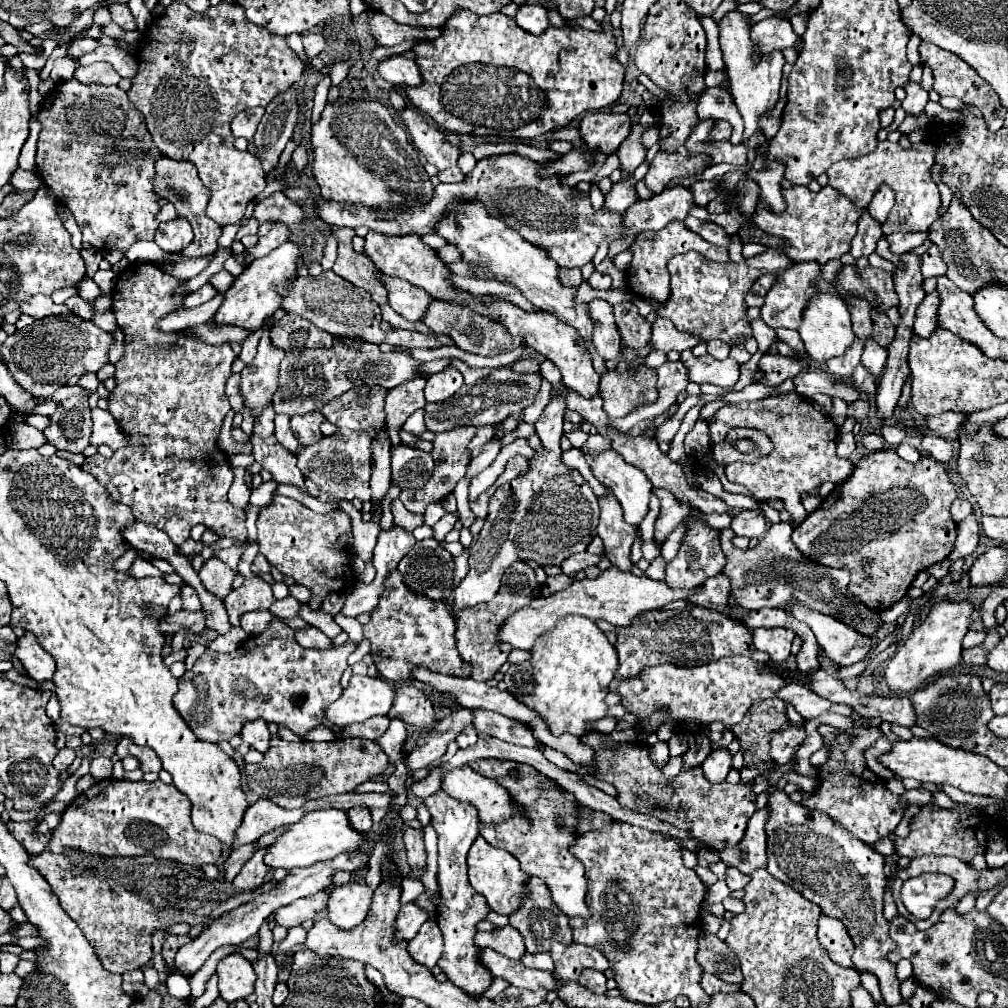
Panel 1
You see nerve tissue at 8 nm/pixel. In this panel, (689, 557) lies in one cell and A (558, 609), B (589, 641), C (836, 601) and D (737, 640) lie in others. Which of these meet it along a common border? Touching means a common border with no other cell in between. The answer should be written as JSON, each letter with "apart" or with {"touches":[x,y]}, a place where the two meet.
{"A":{"touches":[677,588]},"B":"apart","C":{"touches":[722,550]},"D":"apart"}

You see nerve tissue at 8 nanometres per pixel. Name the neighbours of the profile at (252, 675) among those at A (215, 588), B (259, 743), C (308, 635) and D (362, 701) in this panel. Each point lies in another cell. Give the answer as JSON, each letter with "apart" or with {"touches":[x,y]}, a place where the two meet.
{"A":"apart","B":{"touches":[252,721]},"C":{"touches":[308,647]},"D":{"touches":[330,704]}}

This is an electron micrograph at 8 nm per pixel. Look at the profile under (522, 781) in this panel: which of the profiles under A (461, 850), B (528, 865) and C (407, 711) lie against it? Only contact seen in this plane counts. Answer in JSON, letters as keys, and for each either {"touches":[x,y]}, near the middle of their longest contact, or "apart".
{"A":"apart","B":{"touches":[534,801]},"C":"apart"}

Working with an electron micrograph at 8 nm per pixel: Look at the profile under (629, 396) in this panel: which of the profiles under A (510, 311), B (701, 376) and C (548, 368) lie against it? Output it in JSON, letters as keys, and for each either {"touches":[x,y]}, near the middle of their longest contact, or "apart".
{"A":{"touches":[598,384]},"B":"apart","C":"apart"}

